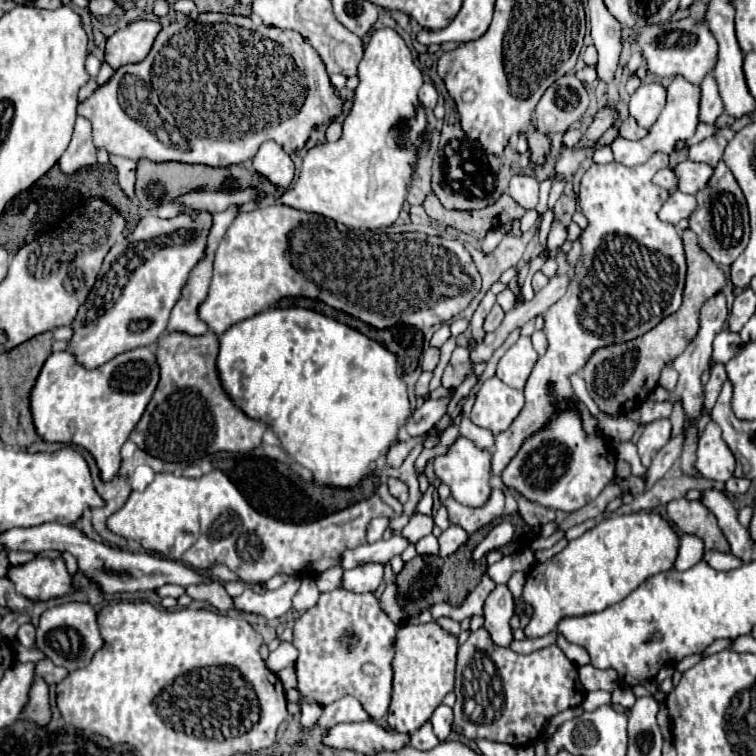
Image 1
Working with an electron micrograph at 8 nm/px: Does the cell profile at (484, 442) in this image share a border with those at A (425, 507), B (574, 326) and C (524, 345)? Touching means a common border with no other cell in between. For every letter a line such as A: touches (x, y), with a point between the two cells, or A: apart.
A: apart
B: touches (494, 443)
C: apart

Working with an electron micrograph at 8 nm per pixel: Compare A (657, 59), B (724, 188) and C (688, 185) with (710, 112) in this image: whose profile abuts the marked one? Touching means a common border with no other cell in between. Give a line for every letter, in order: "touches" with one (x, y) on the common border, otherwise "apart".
A: touches (705, 77)
B: apart
C: apart

